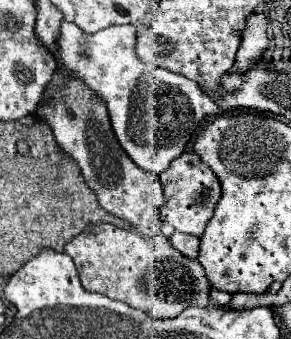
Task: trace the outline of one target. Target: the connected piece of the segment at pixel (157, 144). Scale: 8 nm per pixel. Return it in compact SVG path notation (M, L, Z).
M64 20L60 26L60 36L56 40L56 56L58 56L60 66L54 72L52 80L48 82L46 100L54 102L52 90L64 88L68 82L68 76L74 74L96 94L98 100L104 100L108 114L110 114L112 130L114 130L120 146L140 168L148 170L150 174L156 174L156 176L162 174L170 166L170 162L184 152L186 142L196 132L196 128L202 124L202 120L208 116L218 116L222 112L216 106L216 102L200 90L200 86L196 82L188 80L182 74L142 62L136 56L136 28L134 26L108 26L100 32L96 32L94 36L82 36L80 28L76 28L72 22Z

